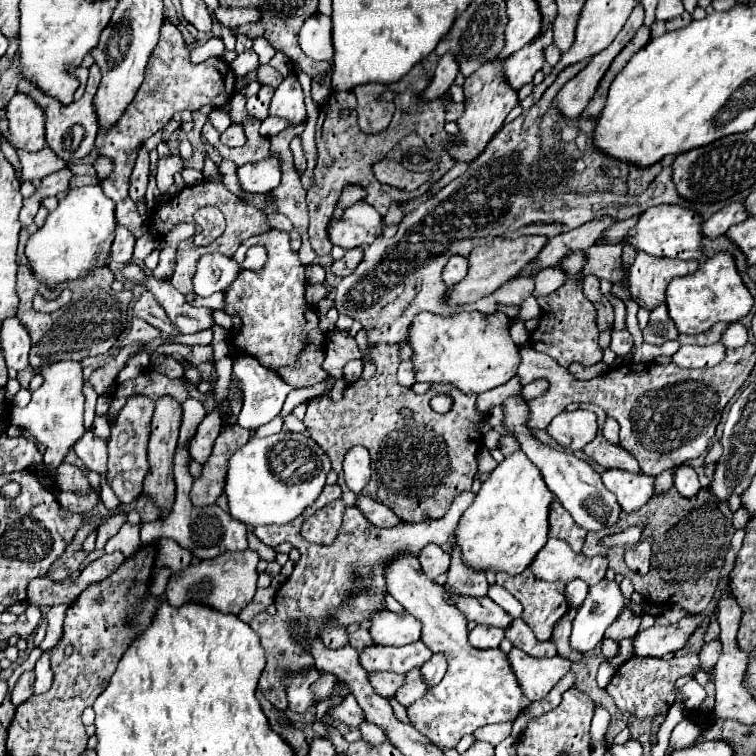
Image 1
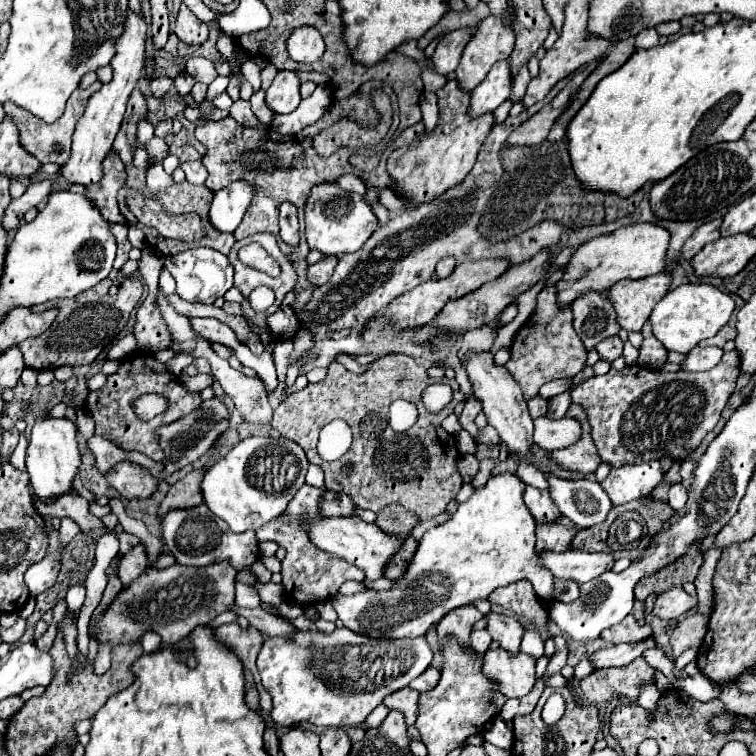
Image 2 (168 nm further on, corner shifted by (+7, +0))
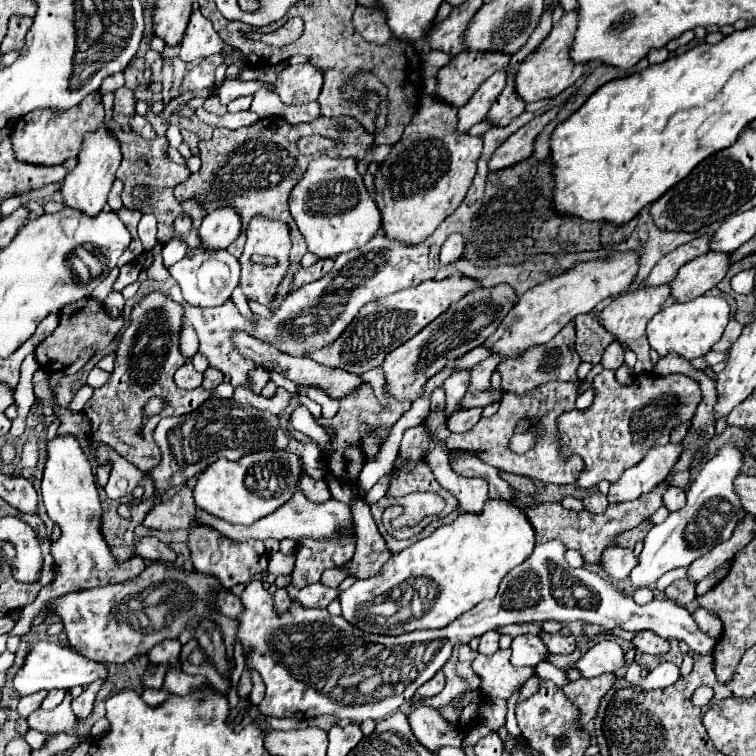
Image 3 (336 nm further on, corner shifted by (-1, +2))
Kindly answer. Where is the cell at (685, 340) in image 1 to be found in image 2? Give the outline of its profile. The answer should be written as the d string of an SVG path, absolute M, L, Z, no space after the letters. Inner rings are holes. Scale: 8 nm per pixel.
M725 325L715 337L711 337L711 339L705 339L705 341L701 341L701 343L705 343L705 345L717 345L717 347L723 347L729 339L733 339L735 337L735 329L731 329L729 325Z

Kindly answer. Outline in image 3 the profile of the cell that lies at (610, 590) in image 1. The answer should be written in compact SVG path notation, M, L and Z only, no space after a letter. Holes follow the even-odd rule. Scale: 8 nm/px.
M727 443L723 449L717 451L715 457L703 463L697 477L689 485L685 507L671 513L661 525L655 525L647 533L639 565L629 575L633 587L651 585L671 569L689 567L695 559L711 551L717 543L731 537L731 533L737 527L739 515L743 513L739 507L739 497L733 491L733 479L739 475L741 465L743 465L743 451L731 443Z

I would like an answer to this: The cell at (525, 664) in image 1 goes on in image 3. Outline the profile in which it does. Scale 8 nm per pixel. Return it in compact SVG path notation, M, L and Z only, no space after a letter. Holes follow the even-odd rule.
M499 649L495 655L477 655L471 663L475 675L481 679L481 691L489 697L509 699L519 683L525 683L533 669L531 667L513 667L509 663L511 651Z

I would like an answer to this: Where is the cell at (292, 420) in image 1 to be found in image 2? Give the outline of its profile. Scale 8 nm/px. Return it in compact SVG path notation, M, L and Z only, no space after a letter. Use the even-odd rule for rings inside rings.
M292 338L278 340L275 343L273 358L278 377L278 386L274 391L268 394L268 398L272 397L273 395L283 394L288 369L288 359L293 349L294 341Z

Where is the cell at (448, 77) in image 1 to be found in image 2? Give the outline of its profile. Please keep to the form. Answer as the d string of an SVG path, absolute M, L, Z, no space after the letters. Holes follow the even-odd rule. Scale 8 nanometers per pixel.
M457 29L457 31L451 31L441 37L441 41L431 57L431 63L433 63L433 67L437 67L439 75L447 75L457 69L461 51L467 43L469 43L467 29Z

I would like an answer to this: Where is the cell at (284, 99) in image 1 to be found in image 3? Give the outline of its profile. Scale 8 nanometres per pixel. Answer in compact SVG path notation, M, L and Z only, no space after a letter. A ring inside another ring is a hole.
M313 63L287 65L277 81L277 95L285 105L303 105L319 97L323 85L323 71Z

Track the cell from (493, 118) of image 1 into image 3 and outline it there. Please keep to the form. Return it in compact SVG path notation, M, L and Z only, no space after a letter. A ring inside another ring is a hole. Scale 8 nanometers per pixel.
M425 95L413 123L405 127L401 141L391 147L383 165L379 165L379 173L373 177L375 185L373 199L381 211L381 229L385 231L387 239L393 239L403 245L423 243L443 223L443 219L447 219L461 205L463 197L467 195L477 169L477 159L481 155L483 141L481 137L457 133L455 113L457 109L445 107L445 103L439 103L431 95Z

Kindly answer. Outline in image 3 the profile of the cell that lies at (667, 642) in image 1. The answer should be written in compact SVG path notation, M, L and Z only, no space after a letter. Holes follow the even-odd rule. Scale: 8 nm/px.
M613 639L599 641L585 655L581 655L581 659L573 667L581 673L583 679L593 679L603 673L615 673L617 669L625 667L623 649Z

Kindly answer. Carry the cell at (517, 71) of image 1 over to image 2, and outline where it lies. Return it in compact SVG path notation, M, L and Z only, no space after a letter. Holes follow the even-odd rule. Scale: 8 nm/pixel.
M499 61L491 67L487 77L471 93L471 117L495 111L511 95L511 63Z

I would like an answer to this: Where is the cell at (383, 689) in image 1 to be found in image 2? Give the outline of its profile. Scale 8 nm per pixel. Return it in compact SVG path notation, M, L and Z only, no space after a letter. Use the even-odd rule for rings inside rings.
M403 687L403 689L399 689L399 691L389 693L389 695L383 699L383 705L387 705L389 709L403 711L403 713L405 713L405 721L407 721L407 725L413 725L413 723L415 723L417 697L419 697L417 691L409 689L409 687Z

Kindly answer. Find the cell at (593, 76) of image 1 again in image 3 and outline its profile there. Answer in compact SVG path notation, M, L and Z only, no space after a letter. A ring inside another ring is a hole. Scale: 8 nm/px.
M555 107L547 113L543 113L543 115L535 117L531 123L527 123L525 127L521 127L519 131L515 131L489 159L489 165L487 165L489 171L501 171L501 169L507 169L507 167L513 167L513 165L525 161L533 151L535 137L557 115L559 109L561 107Z

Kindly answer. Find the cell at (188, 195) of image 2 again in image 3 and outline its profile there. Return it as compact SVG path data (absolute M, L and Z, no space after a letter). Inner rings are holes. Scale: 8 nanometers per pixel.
M111 129L109 133L121 143L121 155L123 155L123 159L121 159L121 165L119 165L117 173L115 173L115 177L123 181L124 188L121 195L123 205L128 209L145 208L144 204L135 202L133 198L133 189L140 184L144 184L144 186L149 189L151 188L152 191L150 200L148 201L148 211L155 215L158 214L158 217L161 219L167 218L167 233L158 235L159 241L161 242L161 239L165 239L167 235L171 237L171 233L173 233L173 221L175 221L177 217L187 215L187 217L191 217L193 227L191 227L191 231L189 231L187 235L183 235L183 237L185 237L185 241L187 241L191 247L195 247L197 241L199 241L197 229L199 229L199 225L201 225L201 221L203 221L203 217L205 217L205 211L203 211L203 207L199 207L199 203L195 203L195 201L178 203L174 198L174 185L180 184L185 177L189 177L189 171L187 171L183 165L177 165L177 163L173 163L171 159L167 159L167 155L165 155L167 139L165 139L165 137L157 137L157 139L153 139L153 141L147 141L147 139L139 137L137 133L121 131L121 129Z

